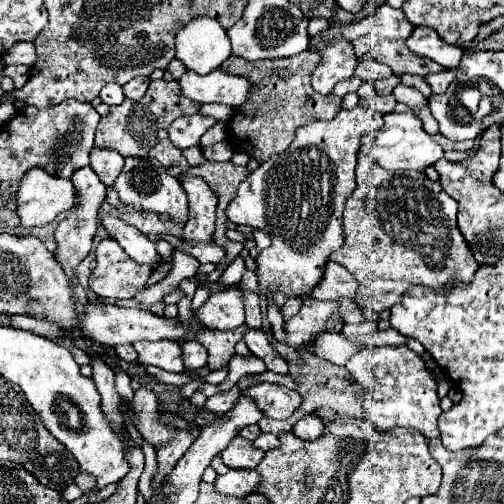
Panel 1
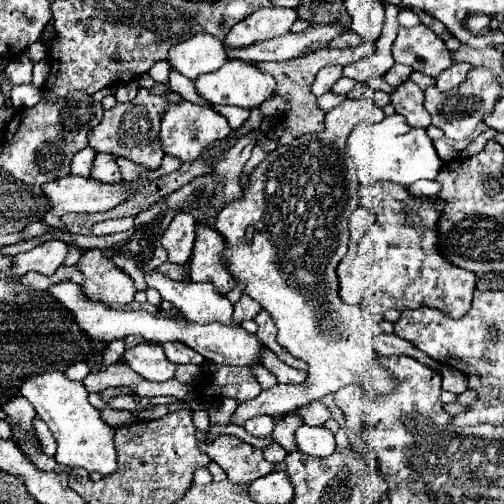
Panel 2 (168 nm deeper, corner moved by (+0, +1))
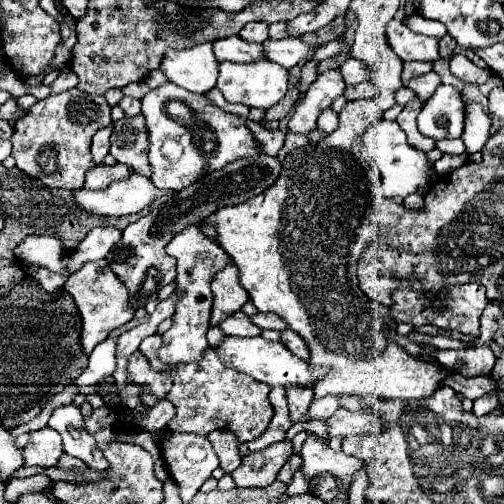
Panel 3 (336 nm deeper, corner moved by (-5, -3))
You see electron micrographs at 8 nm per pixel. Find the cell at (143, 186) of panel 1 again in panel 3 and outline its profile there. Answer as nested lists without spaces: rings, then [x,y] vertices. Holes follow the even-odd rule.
[[[187,226],[185,230],[175,234],[165,251],[177,260],[177,290],[183,294],[173,314],[173,326],[163,334],[159,358],[169,364],[189,364],[201,360],[201,356],[209,348],[205,338],[205,332],[209,328],[211,302],[213,302],[209,284],[213,274],[231,260],[227,252],[223,252],[223,248],[219,248],[217,244],[213,244],[209,238],[203,236],[199,226]]]

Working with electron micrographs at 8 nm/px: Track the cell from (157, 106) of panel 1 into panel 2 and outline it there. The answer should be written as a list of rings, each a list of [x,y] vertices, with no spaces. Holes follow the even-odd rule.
[[[140,88],[138,96],[130,104],[116,104],[112,110],[104,112],[104,120],[94,130],[90,130],[88,142],[92,144],[92,148],[96,148],[96,152],[108,152],[112,156],[122,156],[122,158],[132,160],[134,164],[156,170],[164,158],[164,154],[160,152],[160,140],[158,140],[160,116],[166,108],[166,102],[178,100],[178,98],[182,96],[180,94],[154,96],[148,90]]]

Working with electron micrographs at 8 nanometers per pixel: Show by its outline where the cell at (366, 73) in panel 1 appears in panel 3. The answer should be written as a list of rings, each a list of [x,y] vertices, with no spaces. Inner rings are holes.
[[[349,58],[339,70],[341,70],[343,80],[347,84],[359,84],[359,82],[369,80],[369,68],[367,68],[367,64],[361,64],[361,60],[357,60],[357,58]]]

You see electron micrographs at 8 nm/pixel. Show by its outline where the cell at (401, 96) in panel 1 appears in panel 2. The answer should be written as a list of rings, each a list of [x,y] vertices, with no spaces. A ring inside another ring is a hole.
[[[410,80],[402,82],[394,92],[392,92],[392,104],[400,116],[406,118],[406,124],[412,128],[428,128],[430,126],[430,116],[424,112],[424,92],[412,84]]]

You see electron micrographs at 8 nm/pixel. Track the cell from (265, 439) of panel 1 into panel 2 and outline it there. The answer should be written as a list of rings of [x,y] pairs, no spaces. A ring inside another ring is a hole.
[[[272,444],[272,446],[268,446],[266,450],[264,450],[264,458],[268,460],[268,462],[272,462],[272,464],[278,464],[278,462],[282,462],[284,458],[286,458],[286,450],[280,446],[280,444]]]

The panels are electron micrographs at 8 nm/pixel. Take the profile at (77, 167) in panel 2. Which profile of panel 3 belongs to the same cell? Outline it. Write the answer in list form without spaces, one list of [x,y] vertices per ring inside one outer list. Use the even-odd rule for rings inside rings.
[[[111,124],[107,128],[101,128],[95,136],[93,136],[93,144],[91,144],[91,156],[95,166],[99,166],[103,162],[103,158],[109,154],[109,134],[111,134]]]

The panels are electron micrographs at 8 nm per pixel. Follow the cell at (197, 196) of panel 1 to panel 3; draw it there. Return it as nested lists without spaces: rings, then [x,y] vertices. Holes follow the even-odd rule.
[[[225,266],[213,276],[211,290],[213,290],[211,326],[217,326],[223,318],[241,310],[241,306],[249,300],[247,292],[239,286],[237,270],[233,266]]]

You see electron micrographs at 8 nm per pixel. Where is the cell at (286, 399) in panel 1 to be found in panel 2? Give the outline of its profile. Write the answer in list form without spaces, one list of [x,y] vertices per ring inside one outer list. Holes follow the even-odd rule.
[[[312,402],[304,408],[298,408],[296,412],[302,416],[304,424],[308,424],[308,426],[324,426],[332,418],[330,408],[324,406],[322,402]]]

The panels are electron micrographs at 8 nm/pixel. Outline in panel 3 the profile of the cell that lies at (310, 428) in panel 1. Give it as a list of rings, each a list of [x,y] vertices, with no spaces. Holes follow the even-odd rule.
[[[307,432],[307,440],[303,442],[301,448],[301,458],[303,458],[303,474],[307,480],[313,480],[321,472],[331,472],[347,488],[351,486],[353,472],[361,468],[361,462],[355,456],[331,450],[313,432]]]

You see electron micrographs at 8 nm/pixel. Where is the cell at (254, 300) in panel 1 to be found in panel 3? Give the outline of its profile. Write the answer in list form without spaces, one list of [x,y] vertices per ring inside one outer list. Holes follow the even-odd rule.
[[[287,328],[285,332],[281,332],[281,342],[283,342],[295,356],[299,356],[301,360],[307,360],[307,358],[309,358],[309,350],[307,350],[305,342],[303,342],[301,336],[295,334],[293,330]]]

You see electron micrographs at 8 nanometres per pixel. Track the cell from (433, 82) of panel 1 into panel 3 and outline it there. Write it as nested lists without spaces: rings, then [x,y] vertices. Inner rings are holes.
[[[459,56],[451,58],[451,74],[455,78],[463,80],[465,84],[473,84],[473,86],[481,86],[489,78],[489,70],[483,70],[483,68],[475,66],[467,58],[461,60]]]

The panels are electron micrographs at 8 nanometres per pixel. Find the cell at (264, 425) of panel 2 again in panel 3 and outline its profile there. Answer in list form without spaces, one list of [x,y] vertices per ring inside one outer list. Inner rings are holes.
[[[212,347],[205,351],[199,362],[177,364],[173,370],[167,370],[167,374],[173,380],[167,398],[175,404],[177,414],[165,432],[193,432],[207,436],[211,430],[233,430],[239,442],[249,442],[261,436],[273,418],[269,386],[223,364]]]

